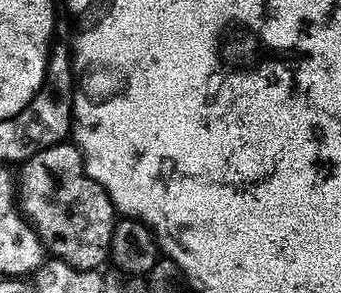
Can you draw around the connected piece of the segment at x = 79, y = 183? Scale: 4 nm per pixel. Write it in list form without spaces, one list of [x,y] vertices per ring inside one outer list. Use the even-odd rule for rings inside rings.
[[[75,142],[55,143],[35,151],[19,164],[18,202],[28,220],[40,234],[47,250],[63,263],[94,271],[110,259],[112,230],[118,218],[102,185],[88,175],[84,156]]]

